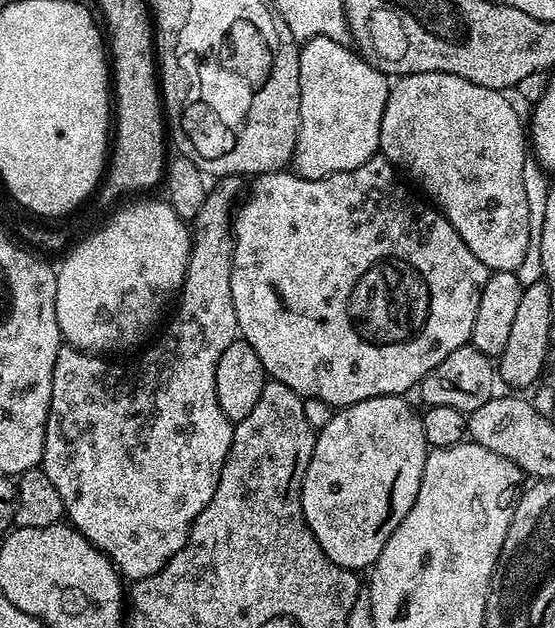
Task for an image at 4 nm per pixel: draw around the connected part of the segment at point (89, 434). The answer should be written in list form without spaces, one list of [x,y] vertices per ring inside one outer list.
[[[223,176],[214,183],[217,184],[214,188],[212,185],[206,191],[203,206],[191,221],[187,274],[179,293],[181,305],[178,306],[173,321],[166,326],[161,341],[154,348],[147,349],[134,364],[112,364],[109,361],[112,359],[104,355],[81,352],[78,348],[68,346],[61,347],[59,354],[55,354],[55,374],[51,378],[51,406],[47,414],[45,445],[40,467],[45,469],[47,478],[51,478],[52,484],[59,490],[59,498],[63,498],[68,523],[81,532],[83,538],[90,540],[129,582],[142,580],[163,570],[169,559],[179,554],[179,550],[183,550],[195,518],[199,518],[203,506],[211,502],[211,494],[215,494],[215,486],[219,486],[219,474],[231,450],[235,424],[227,418],[227,414],[223,414],[223,410],[219,410],[219,398],[215,398],[215,366],[219,366],[219,357],[223,355],[223,350],[227,350],[227,346],[231,346],[231,342],[239,336],[235,302],[231,302],[231,270],[233,269],[233,222],[235,209],[239,204],[237,195],[240,194],[241,187],[245,183],[247,183],[245,176]]]

